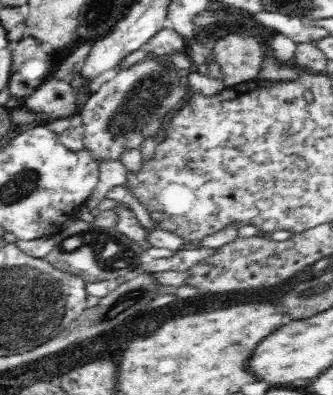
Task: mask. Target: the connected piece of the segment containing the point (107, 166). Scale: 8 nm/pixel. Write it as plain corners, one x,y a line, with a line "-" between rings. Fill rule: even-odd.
118,158
96,159
99,167
99,180
91,196
85,202
93,209
100,203
104,195
116,187
116,185
125,186
126,176
129,172
126,166

